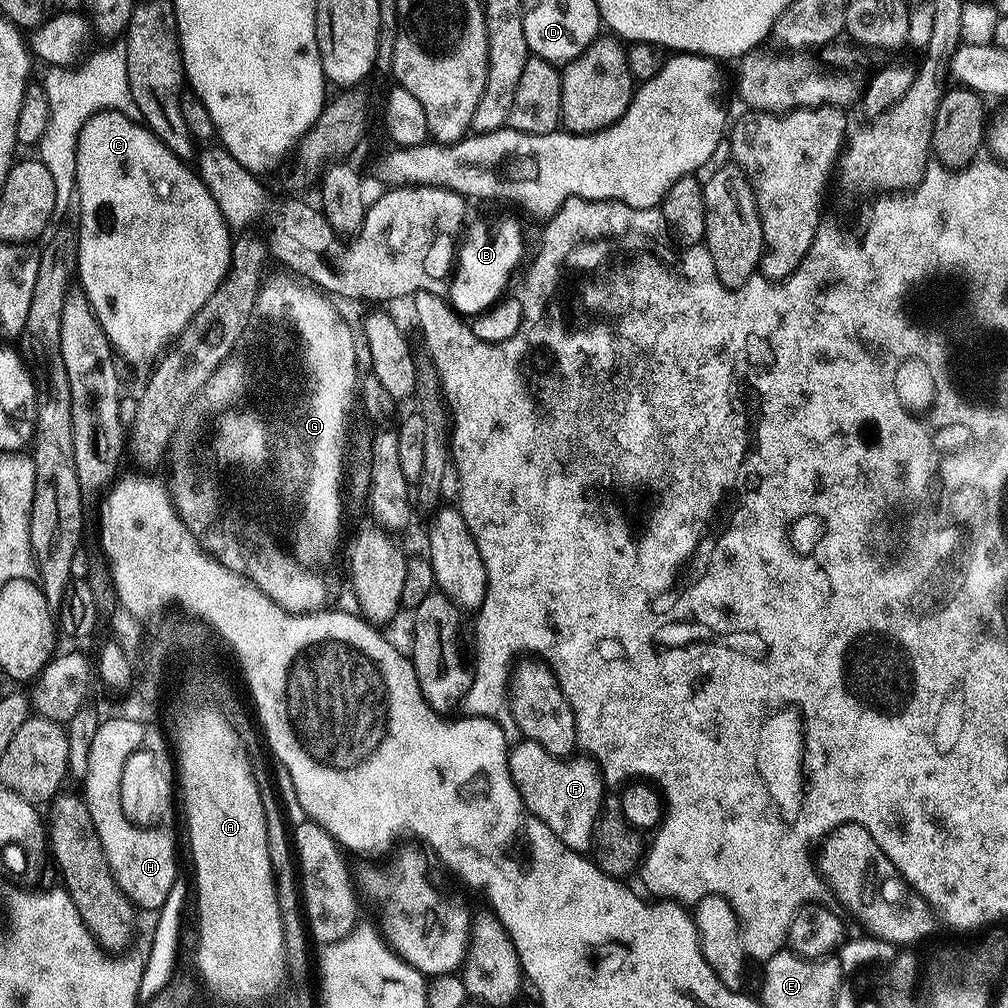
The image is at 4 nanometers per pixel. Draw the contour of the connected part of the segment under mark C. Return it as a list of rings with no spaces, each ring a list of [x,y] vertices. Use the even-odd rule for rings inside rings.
[[[100,113],[89,119],[80,132],[76,151],[75,195],[78,197],[78,208],[80,204],[76,271],[79,287],[82,289],[85,299],[88,300],[97,322],[105,331],[106,338],[112,345],[113,353],[128,364],[149,363],[151,365],[175,341],[181,330],[190,322],[190,318],[194,318],[194,314],[198,314],[198,310],[202,310],[202,306],[206,306],[206,298],[210,298],[214,294],[214,290],[218,290],[222,278],[228,274],[234,236],[230,231],[230,225],[224,221],[222,210],[218,210],[218,202],[214,202],[210,190],[199,175],[193,169],[191,172],[188,169],[189,165],[161,143],[150,129],[135,119],[133,120],[123,113]]]

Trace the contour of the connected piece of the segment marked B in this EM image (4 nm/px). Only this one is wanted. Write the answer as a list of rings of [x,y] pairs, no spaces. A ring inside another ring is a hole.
[[[502,216],[490,222],[478,220],[467,225],[457,249],[453,274],[446,296],[453,311],[464,318],[474,318],[503,297],[514,270],[524,254],[524,236],[519,222]]]

